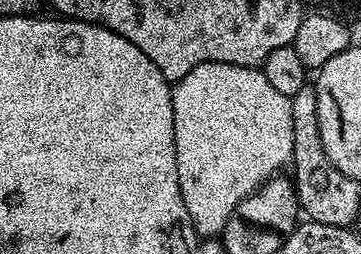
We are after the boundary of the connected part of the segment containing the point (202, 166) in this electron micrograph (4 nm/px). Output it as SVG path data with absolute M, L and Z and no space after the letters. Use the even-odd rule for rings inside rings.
M206 62L194 66L194 70L186 74L186 78L175 81L172 105L178 186L182 190L182 202L190 214L192 225L196 227L197 237L219 237L236 204L291 165L290 99L278 94L278 90L274 90L274 86L266 82L266 74L259 67Z

